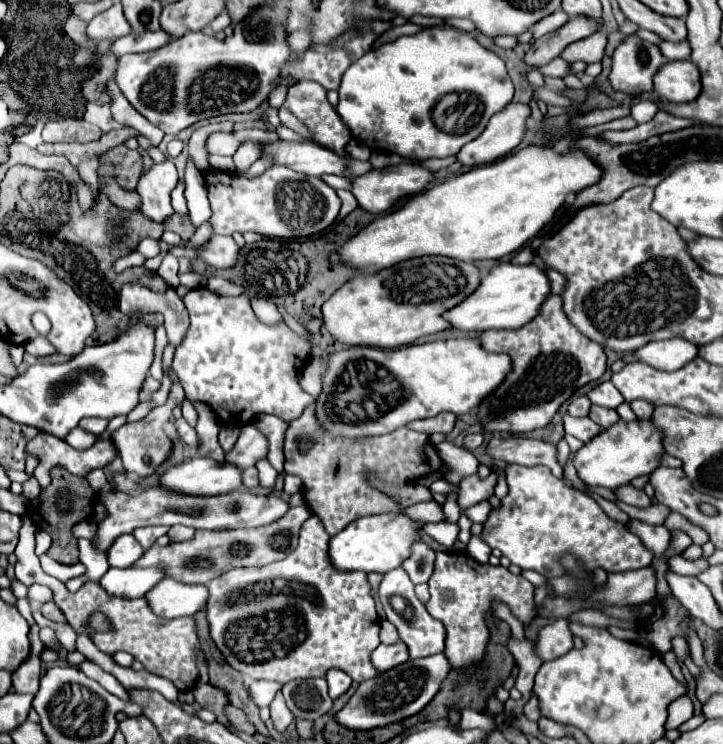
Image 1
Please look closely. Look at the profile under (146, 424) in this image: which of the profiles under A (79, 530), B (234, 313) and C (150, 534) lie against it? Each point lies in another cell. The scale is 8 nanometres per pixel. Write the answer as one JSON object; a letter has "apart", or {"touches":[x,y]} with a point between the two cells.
{"A":"apart","B":{"touches":[183,389]},"C":"apart"}

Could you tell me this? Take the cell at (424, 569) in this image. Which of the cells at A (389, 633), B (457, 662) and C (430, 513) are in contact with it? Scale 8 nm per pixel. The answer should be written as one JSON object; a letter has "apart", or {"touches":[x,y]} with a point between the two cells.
{"A":"apart","B":{"touches":[434,567]},"C":"apart"}

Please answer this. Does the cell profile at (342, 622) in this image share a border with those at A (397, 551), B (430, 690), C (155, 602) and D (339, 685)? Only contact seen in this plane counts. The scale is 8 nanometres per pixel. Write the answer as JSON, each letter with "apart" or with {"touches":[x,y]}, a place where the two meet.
{"A":{"touches":[336,568]},"B":{"touches":[369,679]},"C":{"touches":[206,597]},"D":{"touches":[340,670]}}

